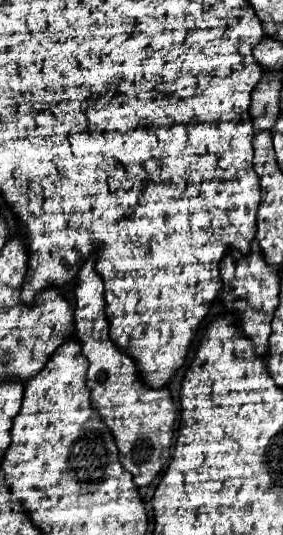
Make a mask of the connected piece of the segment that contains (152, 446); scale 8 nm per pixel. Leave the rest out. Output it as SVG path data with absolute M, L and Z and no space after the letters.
M88 260L78 272L76 284L76 338L82 346L82 354L88 358L86 386L90 390L92 406L100 412L104 424L110 428L118 446L120 464L134 476L138 488L150 486L166 462L170 460L172 432L176 422L176 406L168 388L152 390L140 378L134 360L116 348L108 336L108 318L104 304L104 282L94 270L94 260Z

